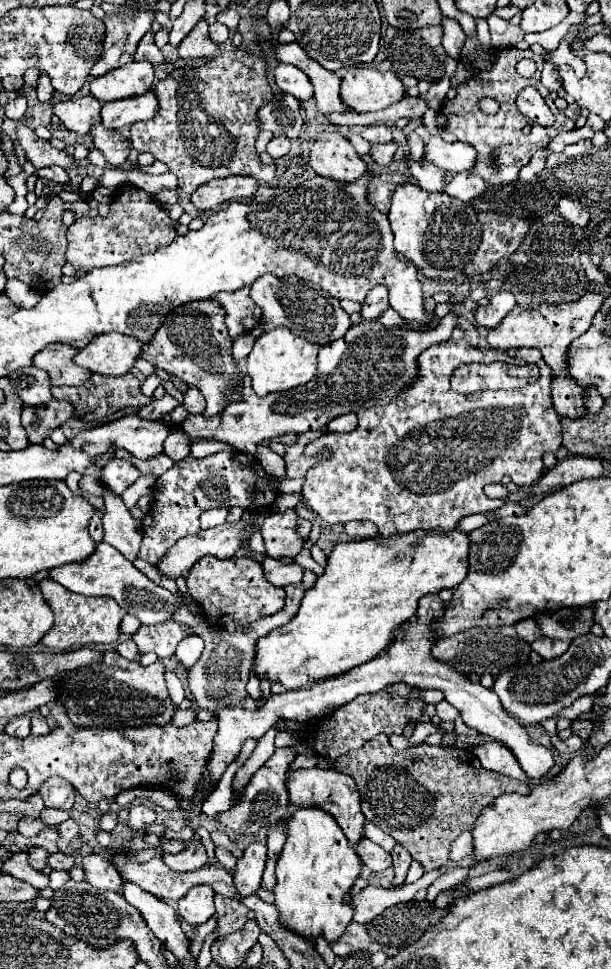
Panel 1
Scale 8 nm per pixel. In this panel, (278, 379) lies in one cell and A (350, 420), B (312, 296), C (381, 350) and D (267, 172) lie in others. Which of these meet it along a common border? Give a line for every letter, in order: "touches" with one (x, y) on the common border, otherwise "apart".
A: apart
B: touches (294, 334)
C: touches (288, 389)
D: apart

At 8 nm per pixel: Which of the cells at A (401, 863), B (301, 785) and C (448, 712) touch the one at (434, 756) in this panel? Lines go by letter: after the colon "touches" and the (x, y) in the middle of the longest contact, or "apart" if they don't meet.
A: touches (407, 849)
B: touches (356, 787)
C: apart

